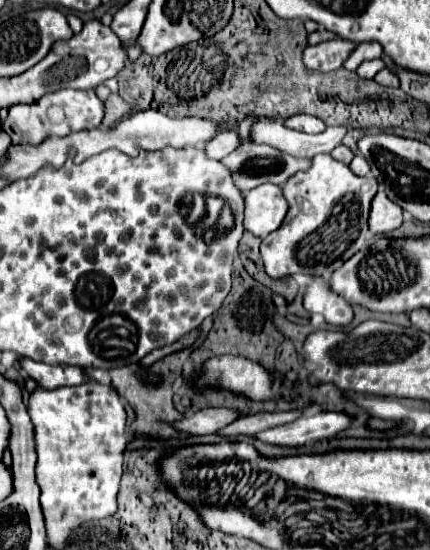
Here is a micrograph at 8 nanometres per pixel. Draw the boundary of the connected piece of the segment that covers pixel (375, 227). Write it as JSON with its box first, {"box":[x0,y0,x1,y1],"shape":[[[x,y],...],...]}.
{"box":[369,191,401,233],"shape":[[[377,191],[371,203],[369,229],[371,233],[391,233],[401,225],[401,207],[393,203],[383,191]]]}

